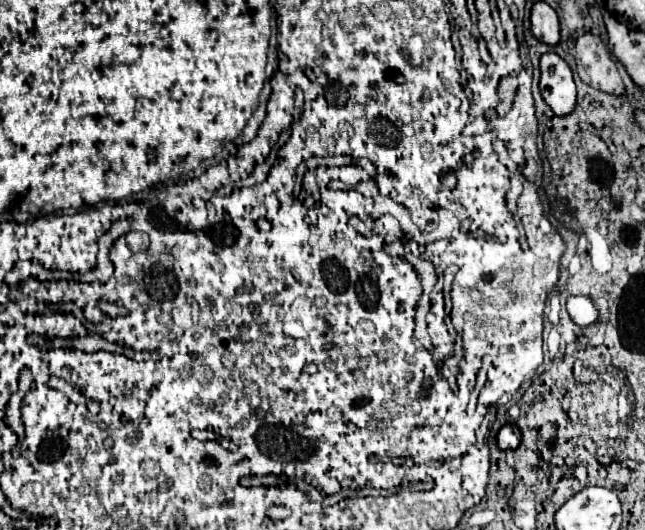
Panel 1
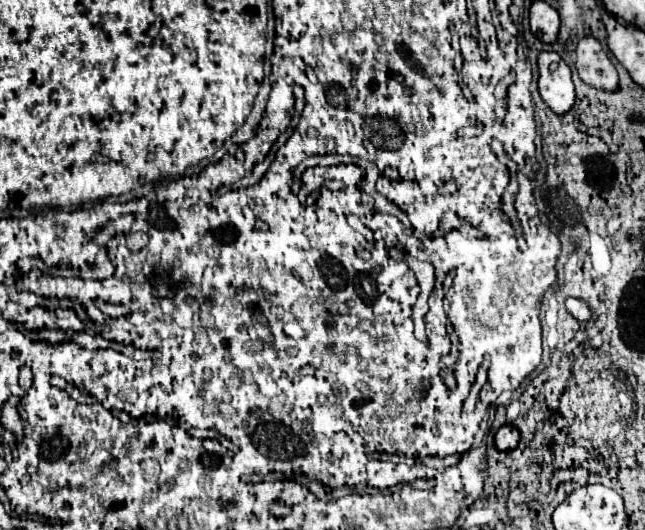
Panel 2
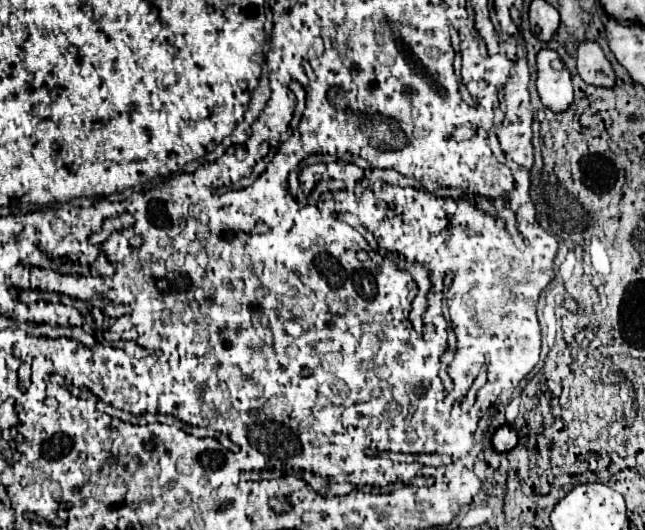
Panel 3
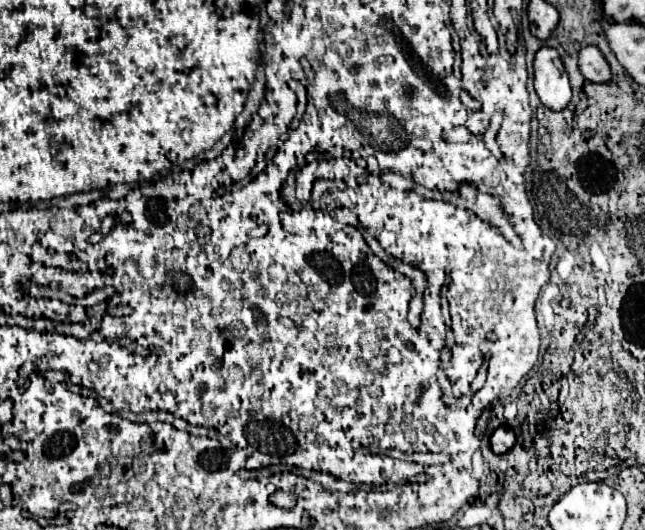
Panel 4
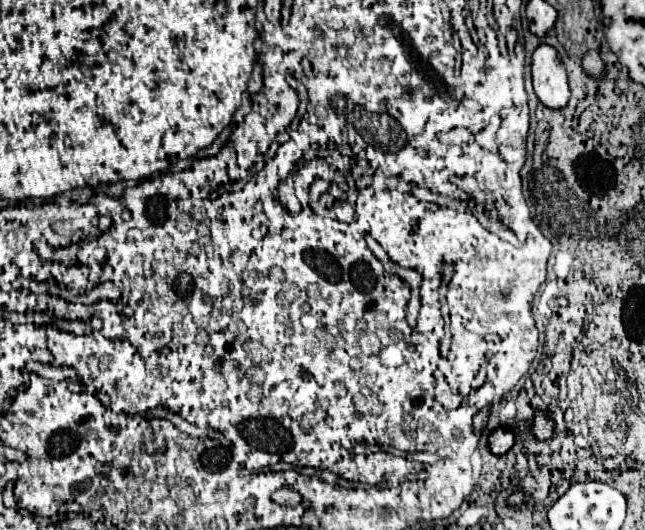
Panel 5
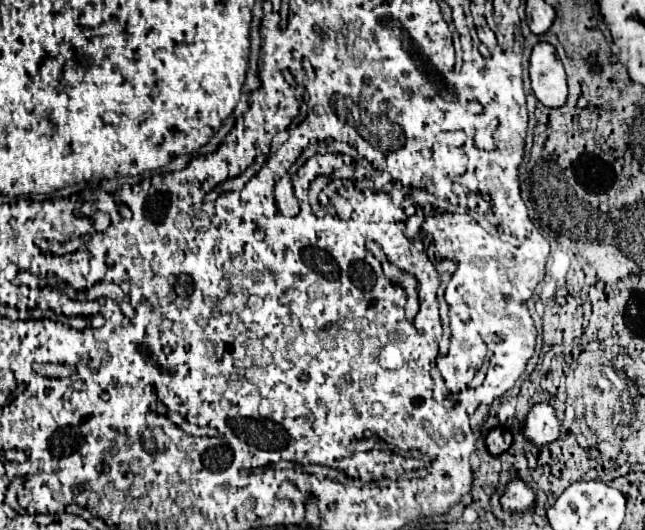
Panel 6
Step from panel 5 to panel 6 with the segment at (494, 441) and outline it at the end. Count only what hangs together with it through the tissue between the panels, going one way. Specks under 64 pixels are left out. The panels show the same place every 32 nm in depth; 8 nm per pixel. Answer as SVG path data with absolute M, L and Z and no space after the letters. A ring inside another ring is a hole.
M504 426L494 428L488 434L488 438L486 438L486 446L488 446L488 452L492 456L500 456L502 452L506 452L512 446L512 434L510 434L510 430L506 430Z

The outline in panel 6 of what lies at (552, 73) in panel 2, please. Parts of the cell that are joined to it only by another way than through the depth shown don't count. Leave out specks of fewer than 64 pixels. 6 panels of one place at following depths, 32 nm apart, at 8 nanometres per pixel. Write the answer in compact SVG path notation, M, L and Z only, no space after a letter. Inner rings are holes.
M548 42L536 44L530 56L530 80L536 98L548 108L560 108L568 100L566 72L556 56L556 48Z

